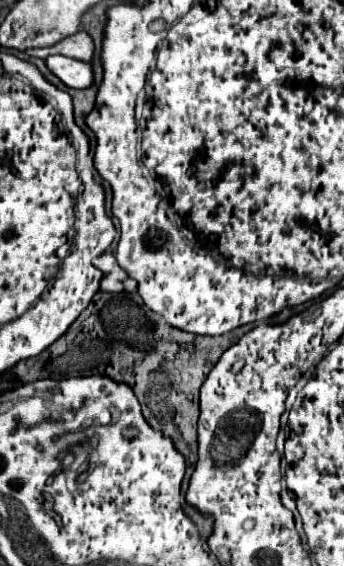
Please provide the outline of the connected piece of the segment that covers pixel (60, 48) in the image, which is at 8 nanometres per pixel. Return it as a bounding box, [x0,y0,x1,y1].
[27,31,95,61]

